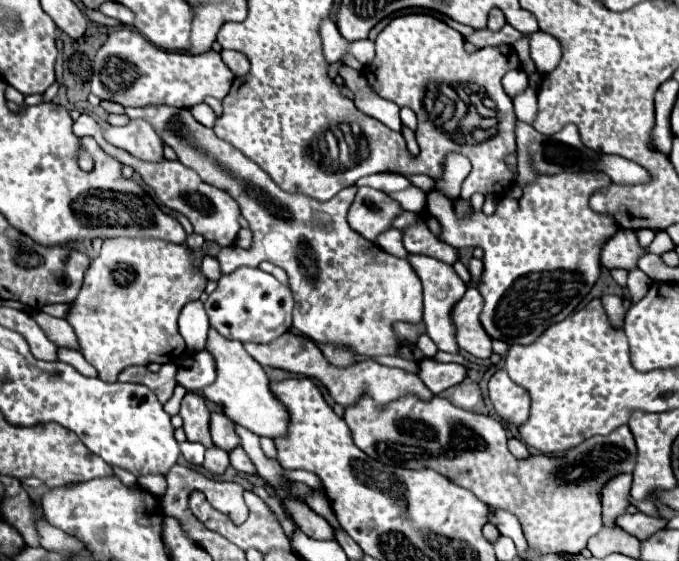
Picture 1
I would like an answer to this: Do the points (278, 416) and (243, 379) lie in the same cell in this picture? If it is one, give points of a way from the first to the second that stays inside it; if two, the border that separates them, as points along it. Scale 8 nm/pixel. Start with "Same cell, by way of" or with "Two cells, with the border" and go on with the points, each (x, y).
Same cell, by way of (252, 407)

